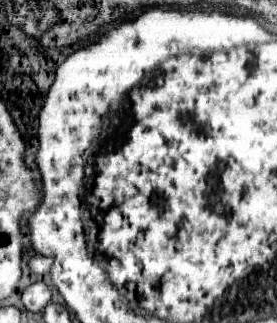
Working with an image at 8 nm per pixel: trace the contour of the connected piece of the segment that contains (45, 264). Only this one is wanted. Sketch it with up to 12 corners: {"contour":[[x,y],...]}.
{"contour":[[45,256],[29,260],[29,268],[37,276],[47,276],[53,260]]}

